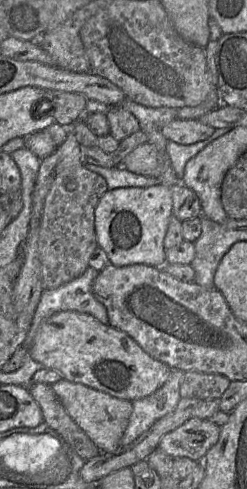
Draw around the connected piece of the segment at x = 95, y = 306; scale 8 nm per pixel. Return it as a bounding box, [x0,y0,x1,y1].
[24,267,109,345]

